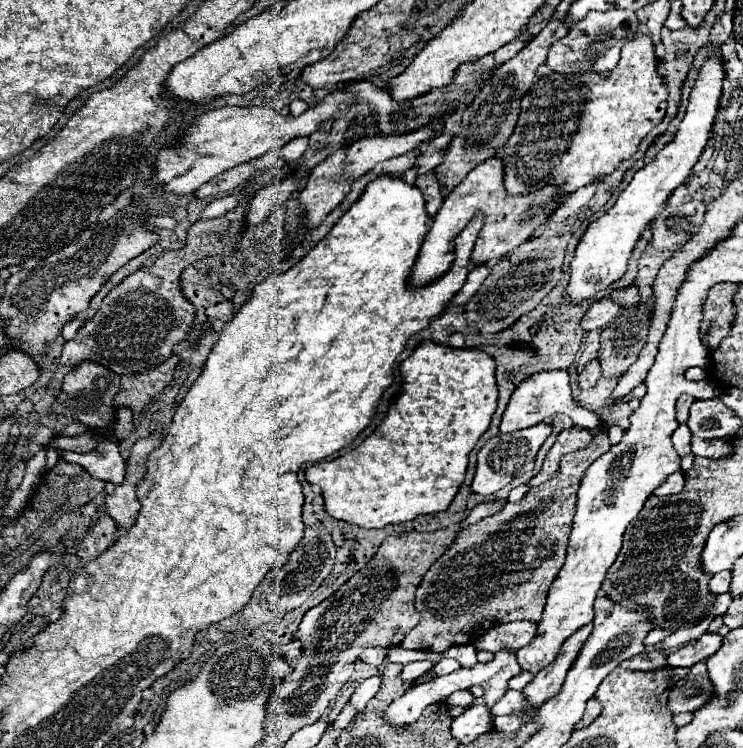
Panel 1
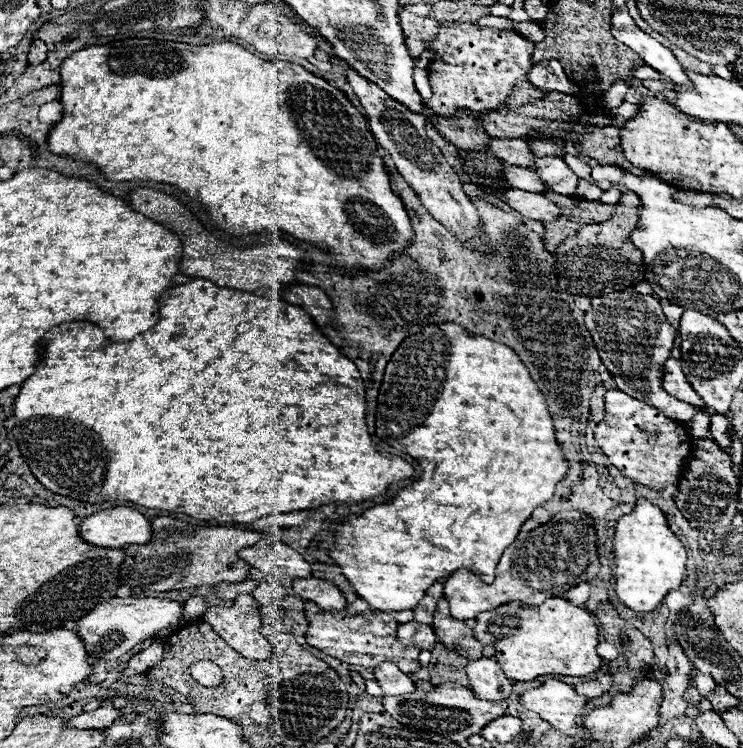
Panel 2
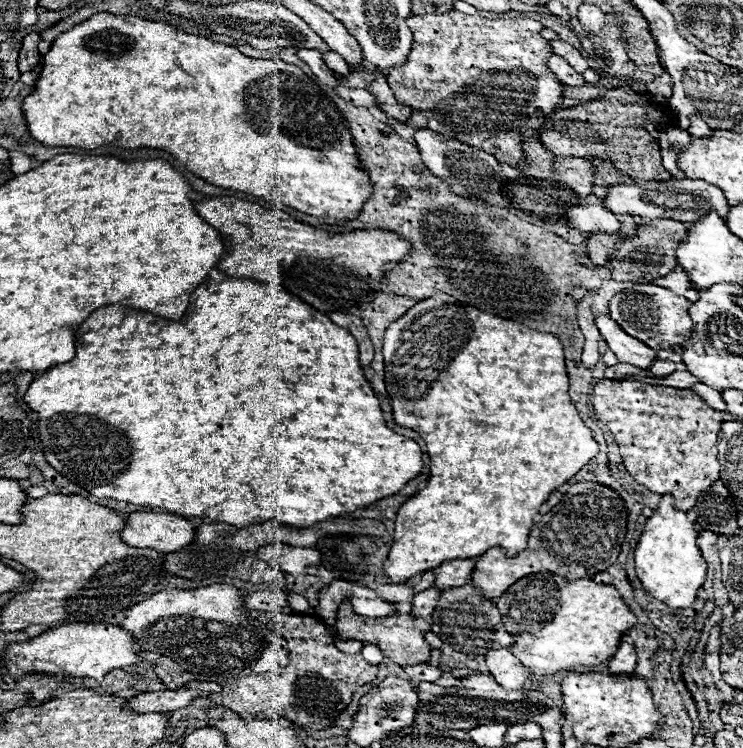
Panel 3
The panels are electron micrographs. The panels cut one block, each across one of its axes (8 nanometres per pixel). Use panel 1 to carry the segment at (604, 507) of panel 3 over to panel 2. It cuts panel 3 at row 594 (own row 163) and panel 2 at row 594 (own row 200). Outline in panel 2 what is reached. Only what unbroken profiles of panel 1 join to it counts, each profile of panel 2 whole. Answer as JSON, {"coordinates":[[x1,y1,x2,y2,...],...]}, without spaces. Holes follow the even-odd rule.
{"coordinates":[[564,510,552,516,544,526,538,526,526,534,518,534,514,544,502,554,496,568,496,578,490,586,482,584,476,576,472,576,472,572,458,570,444,582,444,598,448,600,452,618,472,620,480,612,488,612,512,600,536,606,546,598,562,596,566,590,578,586,580,582,592,580,598,574,598,568,600,562,596,554,592,518,576,510]]}

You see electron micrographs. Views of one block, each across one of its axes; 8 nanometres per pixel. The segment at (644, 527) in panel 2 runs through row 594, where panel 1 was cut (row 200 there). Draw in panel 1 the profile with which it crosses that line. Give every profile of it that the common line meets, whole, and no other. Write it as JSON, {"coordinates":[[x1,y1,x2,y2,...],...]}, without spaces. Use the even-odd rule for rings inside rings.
{"coordinates":[[712,56,700,70,700,76,690,96,686,116,680,124,680,130,676,132,676,138,658,152,654,162,650,162,648,166,644,166,634,174,630,186,620,194,620,198,610,208,610,212,600,216,588,226,586,234,582,236,576,248,576,256,572,260,572,278,568,284,568,296,572,300,594,298,596,294,604,292,606,288,610,288,610,284,614,284,624,276,628,258,642,230,652,218,656,218,664,210,664,202,668,200,668,196,686,180,686,176,698,162,710,138,712,122,720,106,722,82,724,82,724,68,718,62,718,58]]}

